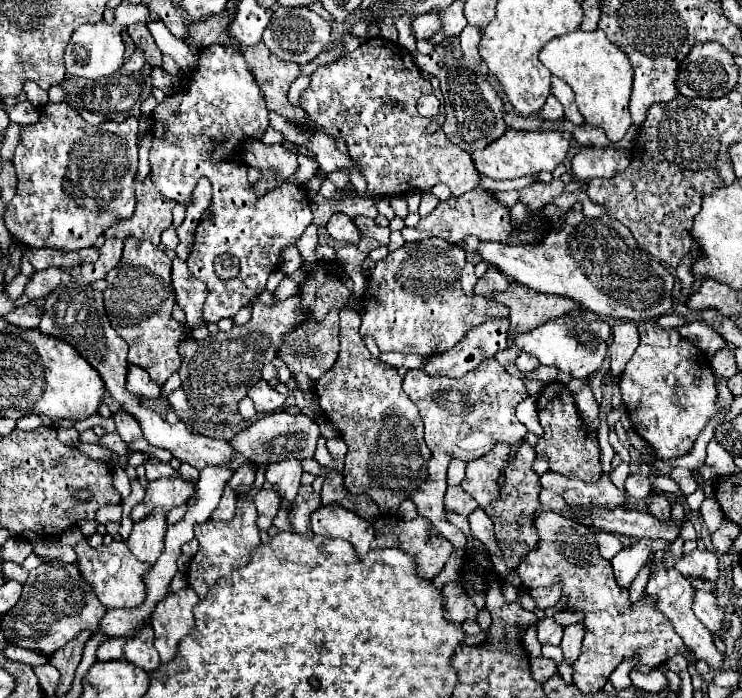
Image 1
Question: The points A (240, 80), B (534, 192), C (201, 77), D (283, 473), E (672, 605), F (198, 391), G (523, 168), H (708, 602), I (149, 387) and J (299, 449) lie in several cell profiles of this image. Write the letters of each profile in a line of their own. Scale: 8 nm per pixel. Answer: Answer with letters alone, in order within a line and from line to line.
A C
B
D
E
F
G
H
I
J

